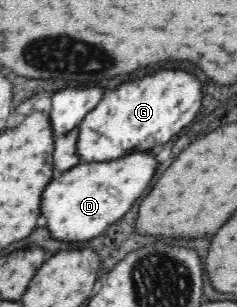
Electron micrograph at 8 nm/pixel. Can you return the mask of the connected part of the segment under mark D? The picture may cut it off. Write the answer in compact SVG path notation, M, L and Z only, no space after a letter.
M132 151L112 161L81 161L78 165L60 173L42 195L42 215L48 219L48 230L60 241L88 241L104 233L104 227L112 225L126 215L150 187L156 173L156 157L150 151Z

